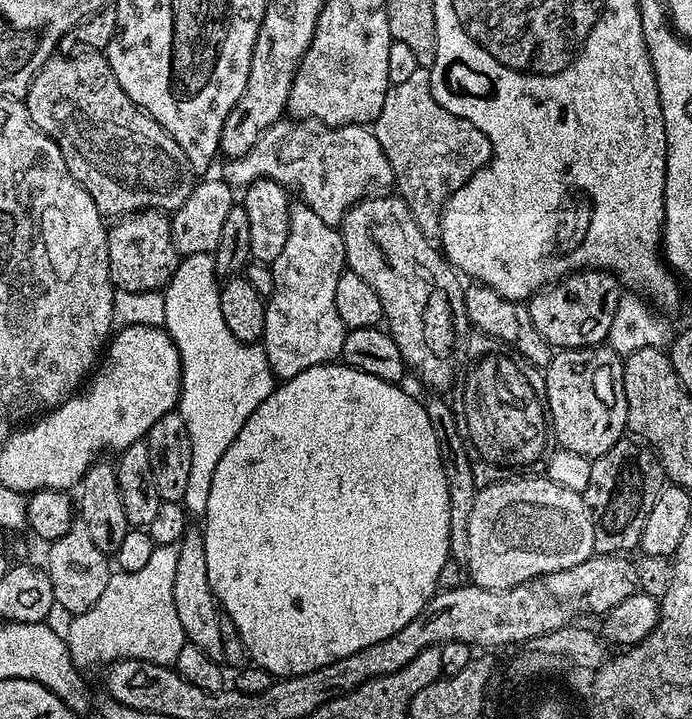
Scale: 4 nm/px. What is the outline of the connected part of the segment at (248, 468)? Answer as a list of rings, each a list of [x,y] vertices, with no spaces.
[[[343,362],[331,364],[319,364],[294,378],[277,383],[271,394],[246,418],[246,426],[238,430],[238,438],[230,442],[226,454],[218,461],[218,467],[214,470],[214,482],[210,482],[210,499],[206,501],[206,510],[202,517],[202,531],[204,533],[204,545],[206,546],[206,574],[210,578],[210,586],[213,594],[216,595],[216,602],[220,605],[223,615],[229,616],[246,646],[251,663],[272,673],[273,677],[283,678],[286,676],[297,676],[306,674],[310,670],[318,670],[330,662],[338,662],[338,658],[346,658],[358,650],[366,650],[366,646],[374,646],[374,642],[382,642],[390,638],[390,634],[398,634],[402,626],[406,626],[424,605],[436,595],[438,589],[436,579],[441,573],[442,566],[450,559],[448,550],[448,535],[450,534],[450,494],[446,482],[446,470],[442,466],[442,454],[438,446],[438,438],[434,434],[434,426],[426,414],[424,404],[416,401],[408,392],[403,392],[400,384],[391,384],[382,378],[374,378],[374,374],[362,374],[362,370],[349,368]]]

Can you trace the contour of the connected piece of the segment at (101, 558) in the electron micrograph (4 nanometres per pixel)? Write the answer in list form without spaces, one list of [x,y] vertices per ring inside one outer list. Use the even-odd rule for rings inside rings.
[[[73,523],[72,528],[62,538],[51,541],[47,545],[48,564],[46,571],[53,583],[55,603],[64,607],[68,614],[79,614],[90,610],[98,598],[102,598],[102,590],[106,590],[106,582],[110,575],[110,560],[98,546],[94,546],[94,538],[90,538],[90,530],[85,524]]]

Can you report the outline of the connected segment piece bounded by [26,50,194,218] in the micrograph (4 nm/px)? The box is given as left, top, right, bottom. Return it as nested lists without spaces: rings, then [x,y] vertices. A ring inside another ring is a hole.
[[[80,50],[77,56],[53,55],[38,70],[28,88],[26,103],[30,118],[62,150],[70,174],[94,198],[98,210],[108,218],[131,216],[134,212],[159,210],[172,214],[180,208],[192,192],[194,173],[182,146],[153,116],[148,115],[125,96],[114,70],[110,70],[107,55],[96,50]]]

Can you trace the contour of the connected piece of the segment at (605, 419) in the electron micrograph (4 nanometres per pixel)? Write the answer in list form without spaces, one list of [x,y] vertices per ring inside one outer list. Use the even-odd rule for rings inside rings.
[[[607,346],[595,348],[566,348],[557,351],[543,369],[542,395],[546,401],[546,415],[550,432],[561,449],[595,458],[606,454],[610,446],[625,439],[628,426],[626,390],[624,389],[624,361],[614,349]]]

